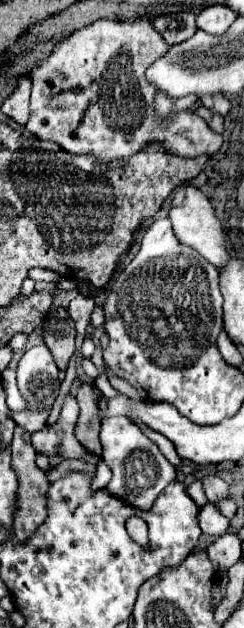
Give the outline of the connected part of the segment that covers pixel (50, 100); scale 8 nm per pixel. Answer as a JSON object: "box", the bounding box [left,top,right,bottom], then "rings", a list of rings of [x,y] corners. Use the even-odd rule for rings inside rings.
{"box":[27,20,223,162],"rings":[[[97,20],[73,32],[73,36],[59,40],[57,48],[53,48],[53,52],[49,52],[49,56],[41,60],[41,64],[37,64],[37,68],[33,68],[33,72],[29,74],[33,88],[31,88],[31,116],[27,122],[27,130],[41,140],[51,140],[61,144],[61,148],[65,148],[67,152],[95,154],[101,156],[103,162],[111,162],[117,158],[127,160],[131,154],[141,150],[151,140],[159,140],[169,152],[183,158],[217,154],[223,144],[221,134],[209,130],[205,120],[201,120],[195,112],[191,110],[179,112],[169,122],[161,122],[153,116],[153,96],[157,90],[145,80],[145,68],[155,58],[163,56],[167,50],[169,46],[149,22]]]}

